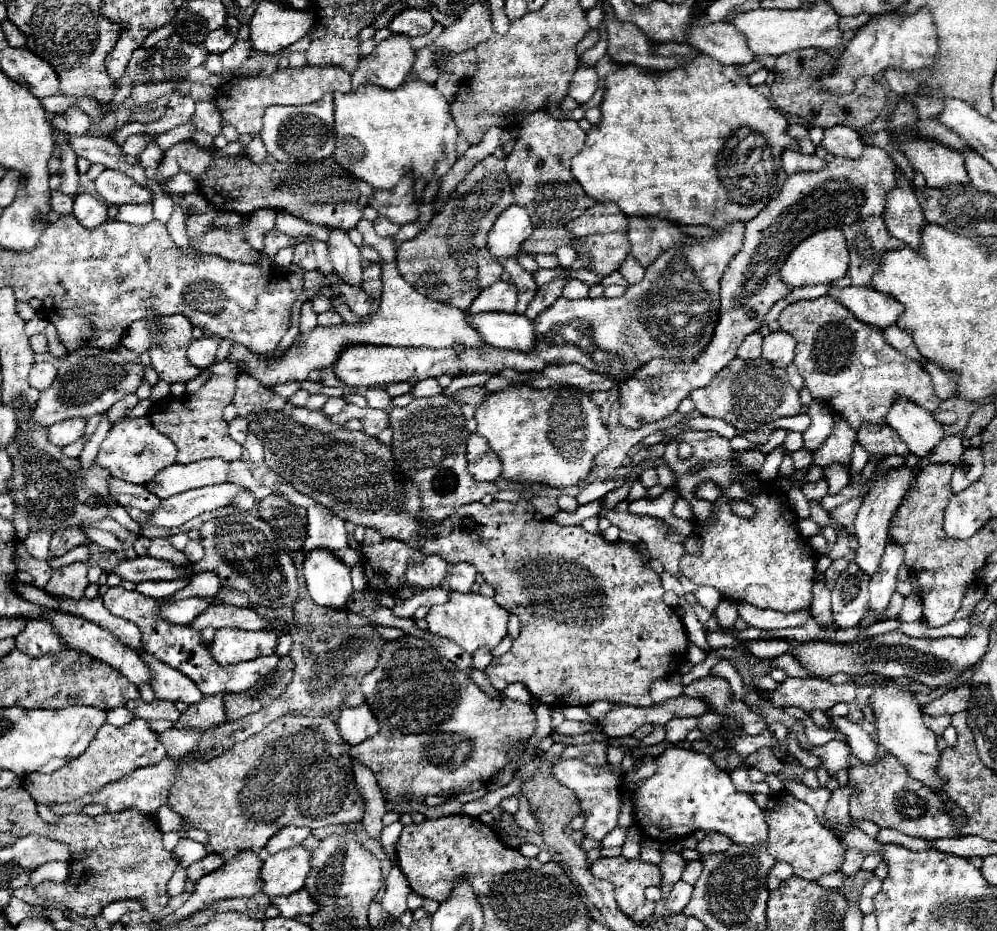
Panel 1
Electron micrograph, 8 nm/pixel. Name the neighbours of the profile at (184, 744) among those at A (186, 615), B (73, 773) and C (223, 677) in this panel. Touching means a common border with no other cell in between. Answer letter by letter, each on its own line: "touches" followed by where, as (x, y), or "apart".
A: apart
B: touches (163, 744)
C: apart

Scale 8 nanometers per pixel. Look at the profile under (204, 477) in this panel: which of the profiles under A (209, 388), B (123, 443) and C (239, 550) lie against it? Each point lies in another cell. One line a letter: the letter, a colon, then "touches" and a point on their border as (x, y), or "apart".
A: touches (201, 459)
B: touches (158, 470)
C: apart

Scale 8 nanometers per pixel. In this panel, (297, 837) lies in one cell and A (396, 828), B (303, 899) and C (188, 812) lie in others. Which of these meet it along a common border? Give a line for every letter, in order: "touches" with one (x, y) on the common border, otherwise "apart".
A: apart
B: apart
C: touches (285, 827)

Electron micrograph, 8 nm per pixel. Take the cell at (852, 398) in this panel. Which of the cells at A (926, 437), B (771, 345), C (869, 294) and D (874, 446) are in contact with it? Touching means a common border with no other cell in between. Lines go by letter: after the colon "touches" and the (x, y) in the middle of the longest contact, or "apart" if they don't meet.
A: touches (911, 402)
B: touches (794, 342)
C: touches (853, 313)
D: touches (870, 423)

